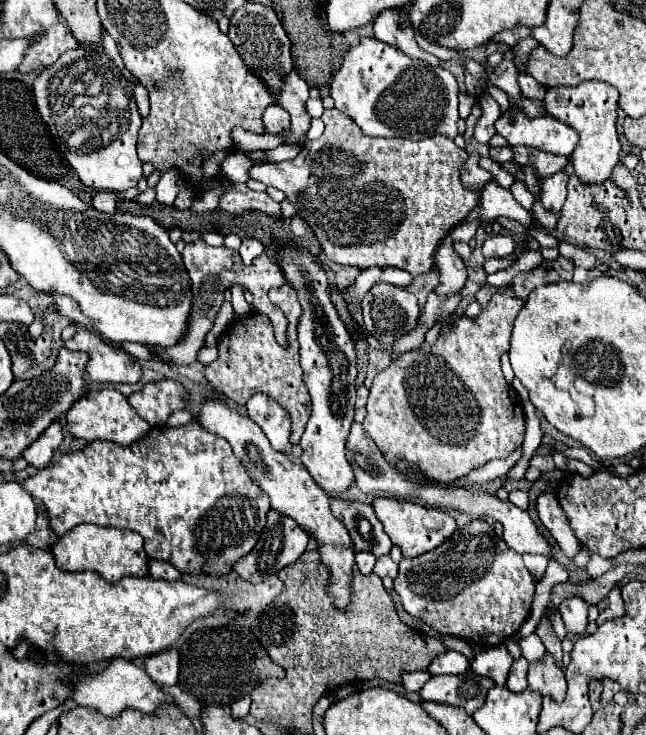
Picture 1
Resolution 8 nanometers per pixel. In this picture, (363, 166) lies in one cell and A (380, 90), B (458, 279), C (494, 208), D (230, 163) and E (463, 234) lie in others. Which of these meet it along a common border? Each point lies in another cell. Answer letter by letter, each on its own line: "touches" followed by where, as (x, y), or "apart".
A: touches (361, 127)
B: touches (435, 251)
C: touches (473, 207)
D: touches (248, 169)
E: touches (456, 226)

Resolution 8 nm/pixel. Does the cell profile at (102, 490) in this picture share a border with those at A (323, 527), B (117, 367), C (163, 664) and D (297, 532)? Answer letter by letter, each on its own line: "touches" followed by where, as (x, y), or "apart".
A: touches (237, 458)
B: apart
C: apart
D: touches (255, 543)

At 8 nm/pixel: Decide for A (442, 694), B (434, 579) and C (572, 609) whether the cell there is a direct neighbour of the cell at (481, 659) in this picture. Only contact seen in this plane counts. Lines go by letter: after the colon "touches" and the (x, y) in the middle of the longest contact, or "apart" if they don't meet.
A: touches (483, 675)
B: touches (495, 645)
C: apart

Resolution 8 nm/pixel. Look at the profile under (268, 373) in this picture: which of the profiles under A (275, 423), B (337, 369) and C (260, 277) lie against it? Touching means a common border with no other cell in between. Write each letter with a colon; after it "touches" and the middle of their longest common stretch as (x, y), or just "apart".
A: touches (281, 406)
B: touches (298, 358)
C: touches (269, 317)

